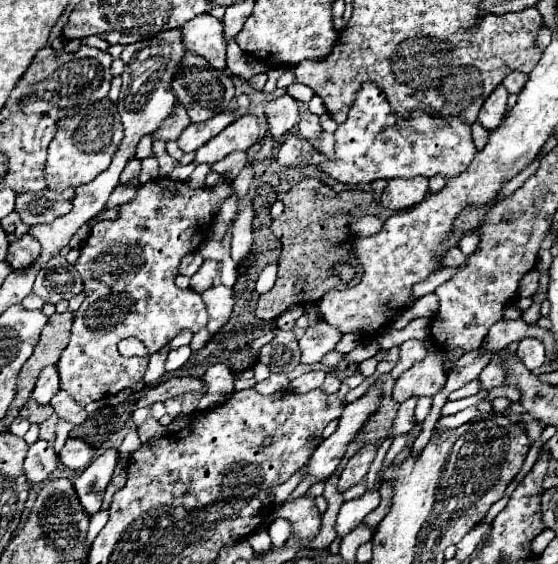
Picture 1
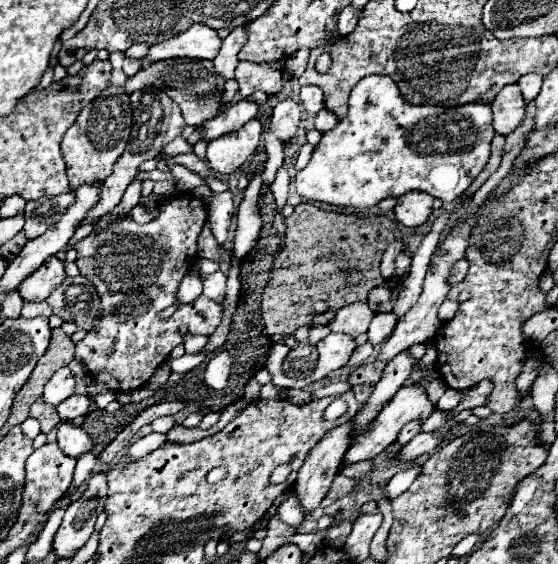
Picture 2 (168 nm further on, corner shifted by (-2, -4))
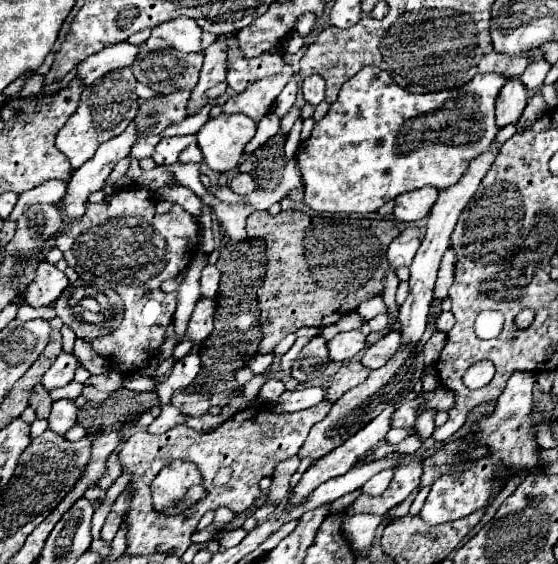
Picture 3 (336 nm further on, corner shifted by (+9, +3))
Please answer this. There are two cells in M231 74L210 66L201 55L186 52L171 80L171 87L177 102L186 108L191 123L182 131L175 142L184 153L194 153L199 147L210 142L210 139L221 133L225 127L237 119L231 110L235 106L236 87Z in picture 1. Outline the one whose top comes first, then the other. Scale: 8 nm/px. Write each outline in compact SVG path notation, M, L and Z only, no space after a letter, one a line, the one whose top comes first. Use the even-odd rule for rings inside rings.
M186 52L171 80L171 87L177 102L186 108L192 123L203 123L216 115L231 112L235 106L236 87L234 87L231 74L210 66L201 55Z
M225 112L214 118L203 121L203 123L190 123L180 134L175 142L184 153L194 153L199 147L210 142L210 139L221 133L225 127L236 120L233 112Z

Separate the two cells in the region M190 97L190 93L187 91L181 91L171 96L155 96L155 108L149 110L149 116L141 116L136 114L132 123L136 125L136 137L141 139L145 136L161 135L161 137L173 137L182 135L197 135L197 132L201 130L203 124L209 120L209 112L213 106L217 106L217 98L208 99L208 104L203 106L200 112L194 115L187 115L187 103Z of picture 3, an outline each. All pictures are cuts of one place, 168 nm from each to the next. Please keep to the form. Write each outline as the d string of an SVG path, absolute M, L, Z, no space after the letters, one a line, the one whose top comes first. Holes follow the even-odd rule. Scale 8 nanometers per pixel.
M181 91L171 96L155 96L155 108L149 110L149 116L136 114L132 123L136 125L136 137L161 135L161 132L171 126L182 122L187 115L187 103L190 93Z
M217 98L208 99L208 104L203 106L200 112L194 115L188 115L182 120L182 122L177 122L177 124L172 124L167 126L163 132L161 132L161 137L173 137L182 135L197 135L197 132L201 130L203 124L209 120L209 112L213 106L217 106Z

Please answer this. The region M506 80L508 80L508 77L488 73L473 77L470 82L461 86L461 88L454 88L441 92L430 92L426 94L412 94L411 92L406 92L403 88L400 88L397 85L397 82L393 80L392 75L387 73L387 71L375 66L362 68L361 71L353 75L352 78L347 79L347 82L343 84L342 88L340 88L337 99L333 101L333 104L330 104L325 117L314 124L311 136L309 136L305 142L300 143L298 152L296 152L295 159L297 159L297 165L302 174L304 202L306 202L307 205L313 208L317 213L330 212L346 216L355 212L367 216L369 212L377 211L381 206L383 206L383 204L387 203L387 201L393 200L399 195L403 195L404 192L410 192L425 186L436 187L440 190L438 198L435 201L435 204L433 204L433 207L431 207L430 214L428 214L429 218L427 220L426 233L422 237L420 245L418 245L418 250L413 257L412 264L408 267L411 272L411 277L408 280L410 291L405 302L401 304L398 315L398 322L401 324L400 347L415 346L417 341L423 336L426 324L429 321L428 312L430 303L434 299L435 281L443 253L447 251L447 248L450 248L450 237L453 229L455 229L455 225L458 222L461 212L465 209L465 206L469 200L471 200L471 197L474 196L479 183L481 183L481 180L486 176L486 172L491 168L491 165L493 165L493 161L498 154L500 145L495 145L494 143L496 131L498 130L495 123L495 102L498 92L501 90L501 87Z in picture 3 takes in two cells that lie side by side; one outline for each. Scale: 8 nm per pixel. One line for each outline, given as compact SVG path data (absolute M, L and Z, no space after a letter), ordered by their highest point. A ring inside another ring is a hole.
M375 66L362 68L343 84L325 117L314 124L311 136L300 143L296 152L304 202L317 213L346 216L355 212L367 216L404 192L425 186L439 190L453 186L469 169L472 160L494 143L498 130L495 102L506 80L508 77L488 73L473 77L461 88L412 94L400 88L387 71Z
M491 143L491 147L488 148L488 150L479 155L476 160L472 160L469 169L464 172L458 182L453 184L453 186L449 186L449 188L444 188L439 191L438 198L435 204L433 204L433 207L431 207L430 214L428 214L429 218L427 220L426 233L422 237L420 245L418 245L418 250L413 257L412 264L408 267L411 272L411 277L408 280L410 291L405 302L401 304L398 315L398 322L401 324L400 347L415 346L425 332L426 324L429 321L428 312L430 303L434 299L435 281L441 258L443 253L447 251L447 248L450 248L450 237L461 212L465 209L471 197L474 196L479 183L481 183L481 180L486 176L486 172L488 172L491 165L493 165L499 147L500 145Z

